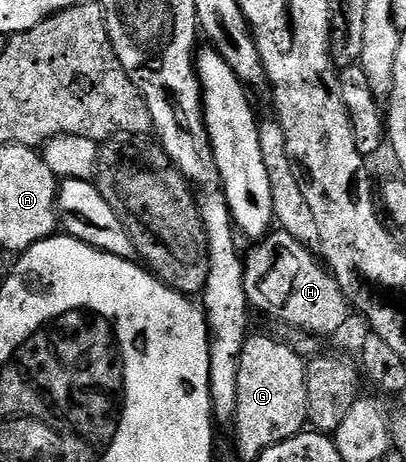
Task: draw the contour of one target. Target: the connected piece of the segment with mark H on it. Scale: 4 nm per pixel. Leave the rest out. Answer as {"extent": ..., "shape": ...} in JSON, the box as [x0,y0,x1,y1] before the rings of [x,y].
{"extent":[244,229,350,337],"shape":[[[276,229],[265,235],[253,247],[256,248],[249,255],[247,252],[244,259],[244,284],[246,285],[248,302],[255,310],[257,307],[258,310],[273,315],[278,322],[289,323],[290,326],[296,327],[292,329],[297,332],[317,337],[332,335],[347,325],[348,311],[350,312],[347,297],[342,293],[332,272],[305,244],[294,241],[294,237],[290,237],[290,233]]]}

